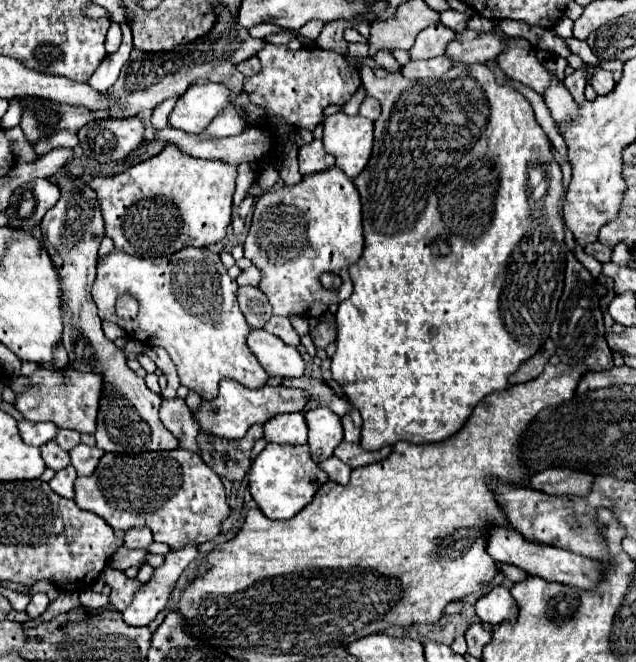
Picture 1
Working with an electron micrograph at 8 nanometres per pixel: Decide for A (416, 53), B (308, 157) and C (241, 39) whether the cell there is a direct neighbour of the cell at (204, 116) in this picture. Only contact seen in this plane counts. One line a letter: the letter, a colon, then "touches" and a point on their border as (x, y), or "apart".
A: apart
B: apart
C: touches (211, 81)

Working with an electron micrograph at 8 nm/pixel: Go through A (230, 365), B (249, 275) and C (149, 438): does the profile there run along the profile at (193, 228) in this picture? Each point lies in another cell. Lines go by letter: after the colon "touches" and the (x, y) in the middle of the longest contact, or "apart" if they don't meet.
A: touches (159, 256)
B: apart
C: touches (100, 207)

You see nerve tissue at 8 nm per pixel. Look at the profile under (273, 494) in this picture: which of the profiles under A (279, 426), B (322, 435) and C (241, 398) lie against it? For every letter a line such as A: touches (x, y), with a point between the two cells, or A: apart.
A: touches (287, 443)
B: touches (311, 455)
C: apart

